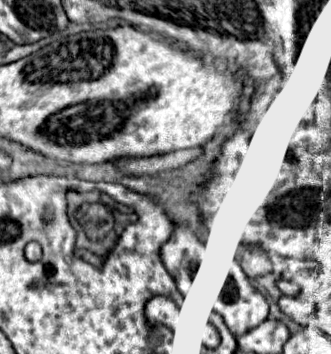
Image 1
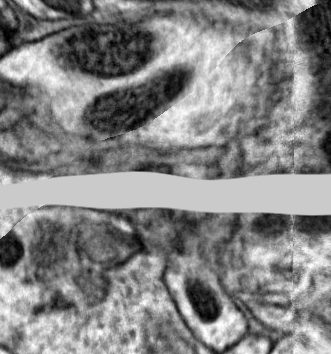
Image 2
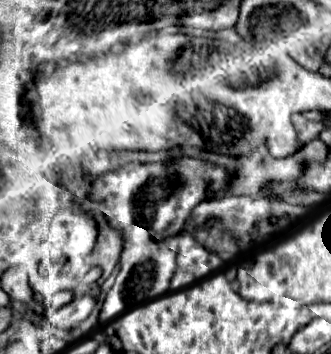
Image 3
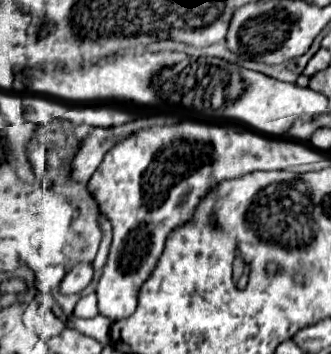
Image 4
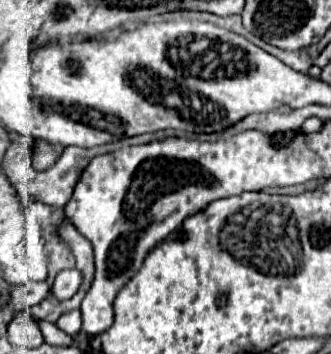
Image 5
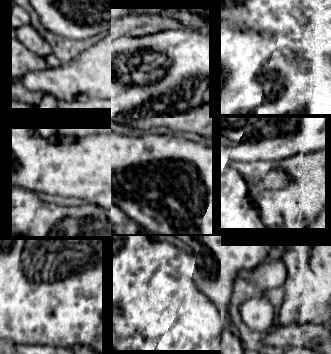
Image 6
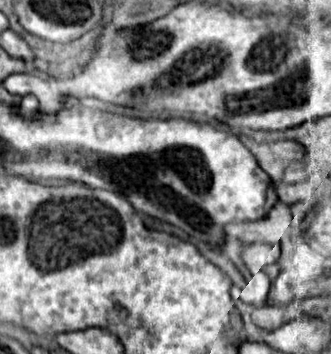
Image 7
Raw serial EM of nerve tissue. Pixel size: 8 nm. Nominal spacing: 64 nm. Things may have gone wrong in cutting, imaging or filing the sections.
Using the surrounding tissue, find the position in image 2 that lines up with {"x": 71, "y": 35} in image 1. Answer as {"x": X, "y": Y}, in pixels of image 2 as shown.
{"x": 97, "y": 26}

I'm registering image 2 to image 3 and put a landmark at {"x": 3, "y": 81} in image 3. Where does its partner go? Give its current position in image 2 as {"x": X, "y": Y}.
{"x": 305, "y": 59}

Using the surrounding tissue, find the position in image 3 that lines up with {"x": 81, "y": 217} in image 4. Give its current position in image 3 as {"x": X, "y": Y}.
{"x": 86, "y": 243}

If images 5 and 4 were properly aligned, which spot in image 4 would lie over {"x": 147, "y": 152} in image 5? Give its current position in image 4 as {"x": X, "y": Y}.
{"x": 166, "y": 128}

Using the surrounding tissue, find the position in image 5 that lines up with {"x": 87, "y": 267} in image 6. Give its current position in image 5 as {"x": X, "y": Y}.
{"x": 241, "y": 262}

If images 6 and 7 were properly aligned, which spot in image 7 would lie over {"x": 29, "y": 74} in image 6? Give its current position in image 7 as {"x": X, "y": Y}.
{"x": 9, "y": 77}

